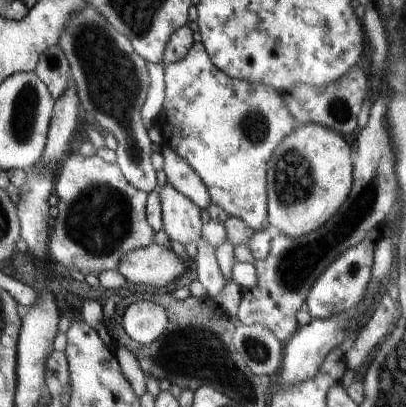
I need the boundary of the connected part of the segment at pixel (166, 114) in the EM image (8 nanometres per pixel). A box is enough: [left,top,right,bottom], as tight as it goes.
[156,42,299,232]

